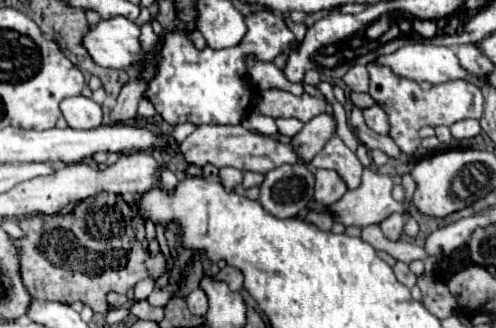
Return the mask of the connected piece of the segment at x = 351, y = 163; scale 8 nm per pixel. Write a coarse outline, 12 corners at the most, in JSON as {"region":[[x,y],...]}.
{"region":[[334,134],[310,162],[336,170],[348,188],[358,188],[362,164]]}

